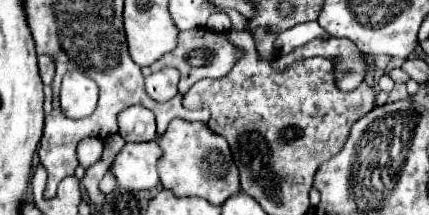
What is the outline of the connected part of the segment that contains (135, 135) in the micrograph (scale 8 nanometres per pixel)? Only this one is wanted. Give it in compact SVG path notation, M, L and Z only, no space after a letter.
M143 105L127 107L119 113L119 135L125 141L153 141L155 139L155 117L153 111Z

